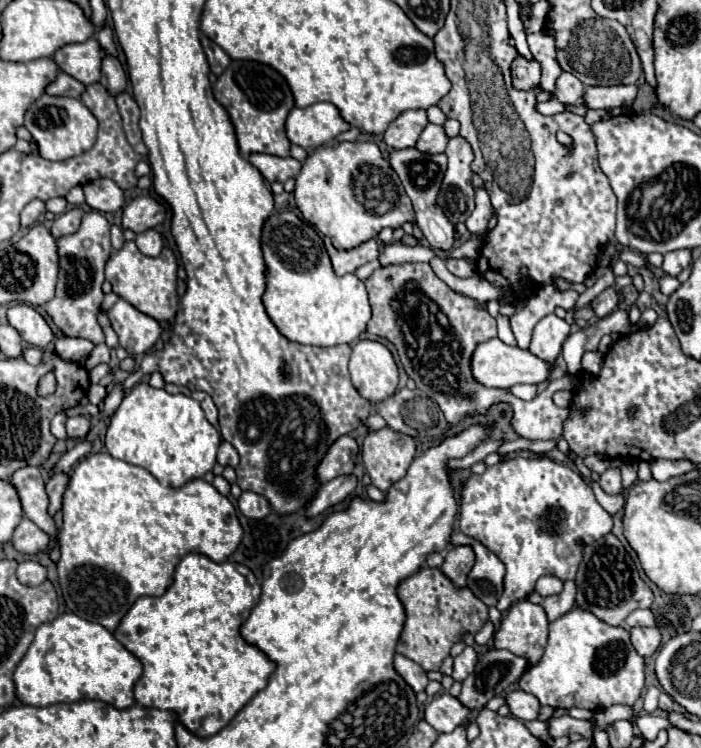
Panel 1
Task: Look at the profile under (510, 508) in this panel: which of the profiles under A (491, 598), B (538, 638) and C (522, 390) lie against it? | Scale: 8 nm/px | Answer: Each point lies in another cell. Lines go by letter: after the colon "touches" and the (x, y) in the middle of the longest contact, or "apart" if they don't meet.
A: touches (498, 559)
B: touches (514, 603)
C: apart

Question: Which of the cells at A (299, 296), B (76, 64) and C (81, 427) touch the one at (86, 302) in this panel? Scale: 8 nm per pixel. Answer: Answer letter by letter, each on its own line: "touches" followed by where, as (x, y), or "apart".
A: apart
B: apart
C: apart

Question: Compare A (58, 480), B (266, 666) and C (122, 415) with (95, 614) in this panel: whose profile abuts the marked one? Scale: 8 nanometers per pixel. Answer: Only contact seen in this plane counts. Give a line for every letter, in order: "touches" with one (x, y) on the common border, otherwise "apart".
A: touches (63, 493)
B: touches (170, 584)
C: touches (149, 471)

